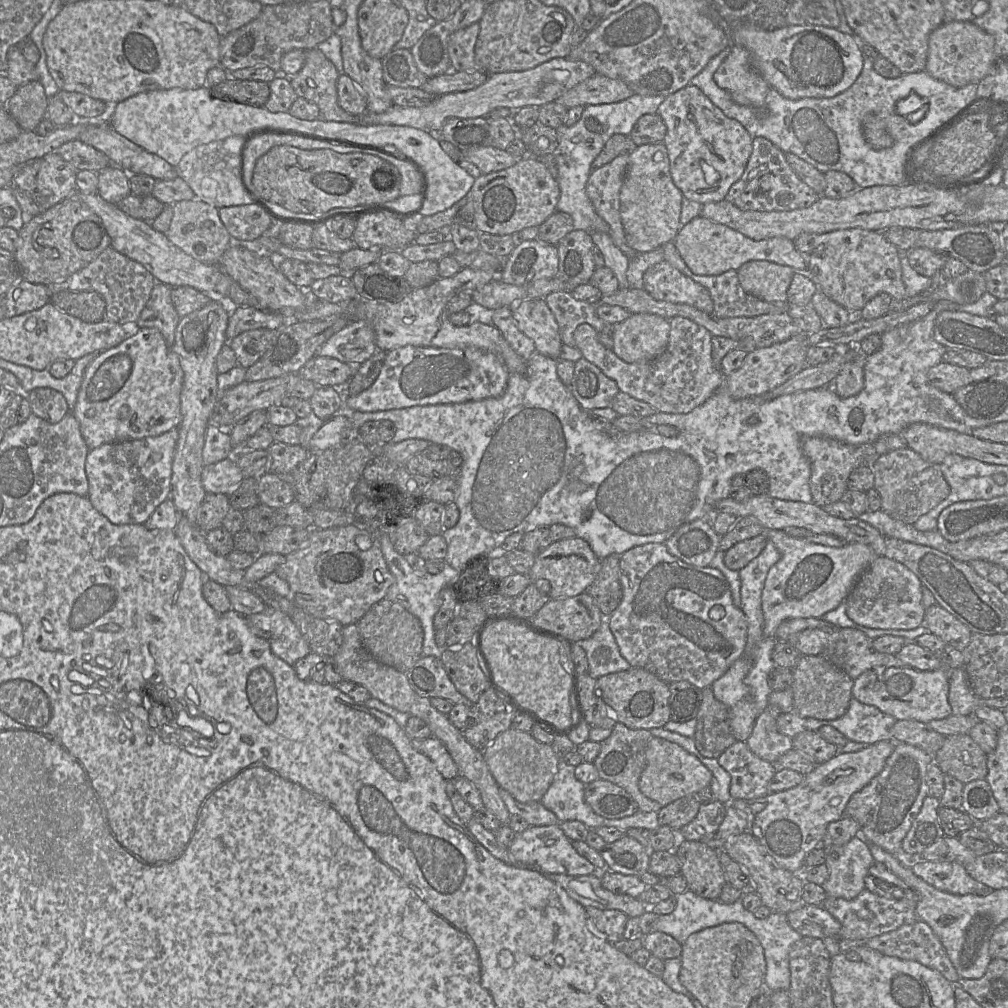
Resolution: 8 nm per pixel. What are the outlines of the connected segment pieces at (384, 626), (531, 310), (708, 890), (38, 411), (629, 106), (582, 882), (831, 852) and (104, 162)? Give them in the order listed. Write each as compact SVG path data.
M383 599L374 604L357 623L362 642L378 662L407 672L422 657L424 641L420 620L398 603Z
M544 298L519 301L510 308L517 327L534 342L537 353L558 360L563 343Z
M678 840L673 852L680 861L688 890L706 899L719 900L727 880L718 851L702 841Z
M35 388L27 393L27 399L32 413L49 423L59 422L70 412L65 397L52 388Z
M633 94L619 102L587 105L581 118L572 126L561 125L556 128L558 146L551 155L551 162L556 168L556 180L560 188L560 197L556 211L569 214L575 230L610 232L610 226L596 213L586 193L586 184L591 174L592 163L600 154L607 141L614 134L629 136L634 124L645 114L657 113L665 97Z
M600 872L583 876L558 873L543 873L543 875L560 885L572 899L583 907L620 910L628 917L640 917L650 909L640 899L626 894L613 893L604 888Z
M860 829L856 836L843 845L825 846L829 877L822 885L827 896L851 900L865 888L865 877L875 862L862 839Z
M80 140L69 141L61 145L55 152L72 164L77 171L91 170L99 172L111 164L108 156Z

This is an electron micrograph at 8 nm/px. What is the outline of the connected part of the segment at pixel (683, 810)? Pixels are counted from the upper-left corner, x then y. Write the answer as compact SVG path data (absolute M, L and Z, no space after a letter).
M698 793L681 797L663 806L658 811L659 824L669 826L678 832L683 826L695 818L701 805L702 802Z

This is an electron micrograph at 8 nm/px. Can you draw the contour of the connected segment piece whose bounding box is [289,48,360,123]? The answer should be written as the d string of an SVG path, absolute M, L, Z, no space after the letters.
M317 48L305 50L305 63L294 76L289 77L290 84L298 97L315 103L319 107L320 117L327 121L359 122L360 116L344 111L338 103L337 80L339 77L334 64Z

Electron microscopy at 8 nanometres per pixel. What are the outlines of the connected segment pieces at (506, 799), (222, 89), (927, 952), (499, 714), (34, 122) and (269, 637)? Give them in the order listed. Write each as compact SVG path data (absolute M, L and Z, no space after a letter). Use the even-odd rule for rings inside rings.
M499 789L499 795L510 814L523 818L530 826L549 826L559 824L556 815L546 809L540 801L522 803L517 801L508 791Z
M231 76L210 89L213 96L223 100L263 107L270 95L269 84L264 81L236 80Z
M922 921L903 925L894 931L870 938L864 942L864 945L885 956L918 962L925 967L938 971L953 985L960 979L941 941L932 929Z
M490 687L483 691L476 703L470 706L470 720L462 730L466 741L479 751L483 751L501 732L510 728L517 708L507 698L497 695Z
M31 81L17 88L5 109L22 131L34 131L46 118L49 98L40 81Z
M268 607L245 617L251 632L265 639L272 653L291 666L311 653L310 647L291 617Z

